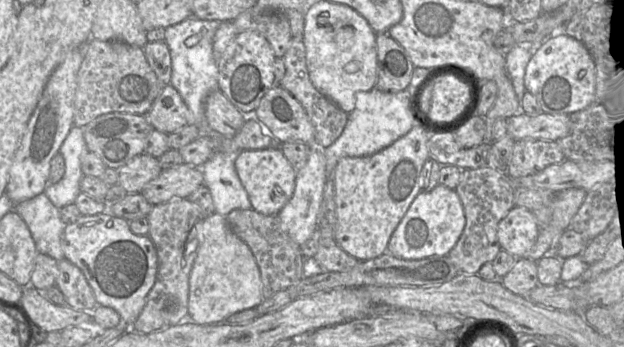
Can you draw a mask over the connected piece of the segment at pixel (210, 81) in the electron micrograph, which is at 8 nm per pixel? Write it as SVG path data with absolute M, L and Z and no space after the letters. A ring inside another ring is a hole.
M196 17L188 18L178 24L165 29L165 40L172 62L170 84L182 97L183 101L194 117L194 124L200 130L200 136L211 134L205 117L205 100L207 96L219 89L218 68L213 56L213 39L221 22L214 20L200 20ZM198 36L199 42L187 47L186 40Z

